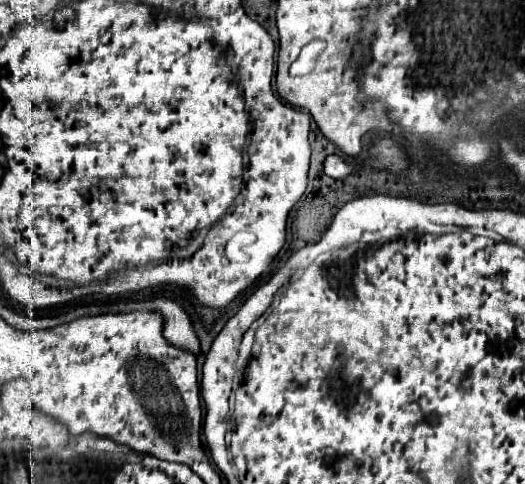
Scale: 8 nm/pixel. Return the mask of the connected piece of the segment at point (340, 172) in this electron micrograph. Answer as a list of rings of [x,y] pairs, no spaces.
[[[337,154],[327,156],[323,162],[323,170],[327,176],[331,178],[345,178],[347,174],[351,174],[351,166],[343,162],[343,158],[339,158]]]

